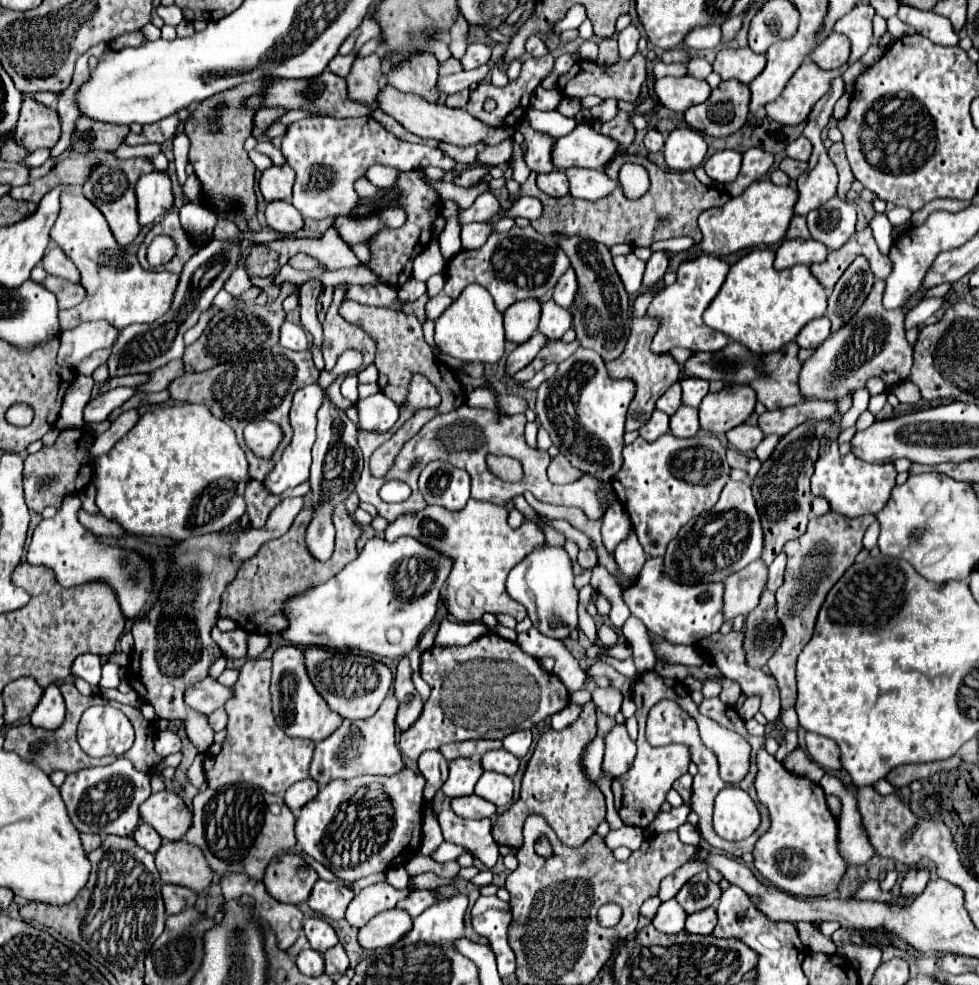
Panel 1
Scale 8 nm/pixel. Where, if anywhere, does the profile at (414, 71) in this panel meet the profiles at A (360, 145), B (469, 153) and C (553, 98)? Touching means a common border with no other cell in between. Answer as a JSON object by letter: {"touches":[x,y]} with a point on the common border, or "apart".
{"A":"apart","B":"apart","C":"apart"}

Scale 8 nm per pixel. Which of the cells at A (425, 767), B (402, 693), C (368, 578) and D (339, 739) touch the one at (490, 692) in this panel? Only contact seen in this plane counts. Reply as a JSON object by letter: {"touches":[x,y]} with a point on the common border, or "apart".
{"A":{"touches":[426,750]},"B":{"touches":[416,720]},"C":{"touches":[420,661]},"D":{"touches":[400,751]}}

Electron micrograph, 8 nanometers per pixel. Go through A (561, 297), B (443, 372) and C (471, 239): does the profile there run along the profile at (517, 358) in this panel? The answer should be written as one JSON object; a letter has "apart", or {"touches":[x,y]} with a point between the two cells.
{"A":"apart","B":"apart","C":"apart"}

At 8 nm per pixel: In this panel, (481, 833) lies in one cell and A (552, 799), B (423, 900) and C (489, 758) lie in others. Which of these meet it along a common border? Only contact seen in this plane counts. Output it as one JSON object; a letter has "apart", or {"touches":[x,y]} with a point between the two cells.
{"A":{"touches":[492,836]},"B":"apart","C":"apart"}

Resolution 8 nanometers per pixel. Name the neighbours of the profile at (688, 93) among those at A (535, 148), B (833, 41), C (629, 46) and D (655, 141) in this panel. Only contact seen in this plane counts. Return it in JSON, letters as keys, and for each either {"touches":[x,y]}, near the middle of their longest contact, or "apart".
{"A":"apart","B":"apart","C":"apart","D":"apart"}

